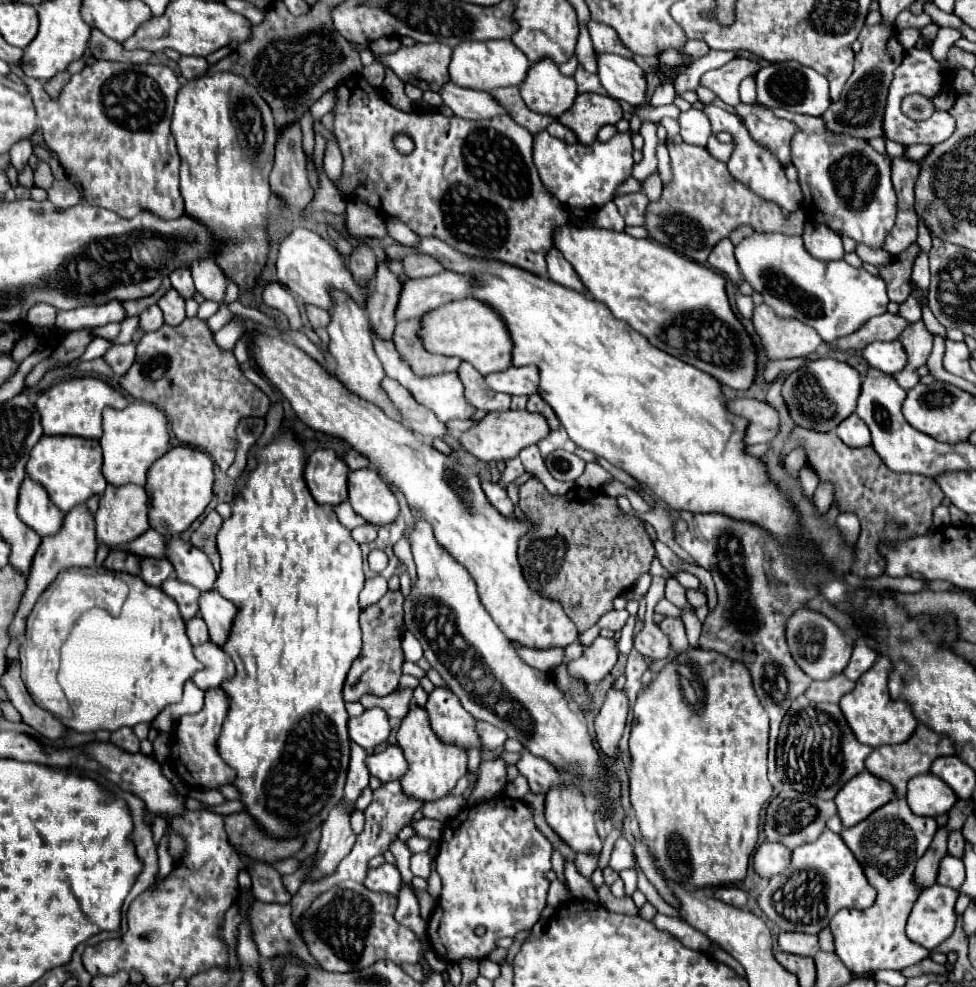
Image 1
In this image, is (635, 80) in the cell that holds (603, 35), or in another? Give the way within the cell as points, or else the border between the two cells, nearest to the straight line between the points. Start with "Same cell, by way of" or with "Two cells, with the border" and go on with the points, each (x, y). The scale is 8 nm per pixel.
Two cells, with the border (597, 53), (612, 53), (621, 55), (621, 57), (632, 59)

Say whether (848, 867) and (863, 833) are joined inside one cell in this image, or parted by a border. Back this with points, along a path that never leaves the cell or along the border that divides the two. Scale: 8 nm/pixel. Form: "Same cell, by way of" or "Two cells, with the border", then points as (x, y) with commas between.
Two cells, with the border (877, 895), (877, 890), (869, 883), (863, 867), (861, 867), (861, 864), (857, 861), (849, 847), (845, 845), (840, 834)

